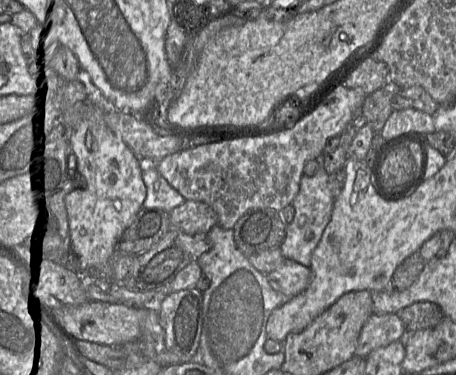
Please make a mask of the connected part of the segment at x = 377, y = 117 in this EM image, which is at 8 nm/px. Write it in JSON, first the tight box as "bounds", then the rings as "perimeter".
{"bounds":[361,82,401,132],"perimeter":[[[392,82],[386,83],[380,89],[368,94],[361,108],[361,113],[375,132],[380,132],[394,110],[392,98],[401,88]]]}

